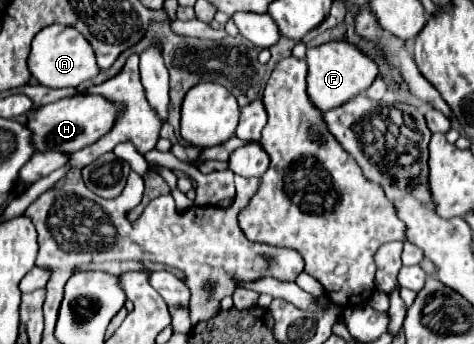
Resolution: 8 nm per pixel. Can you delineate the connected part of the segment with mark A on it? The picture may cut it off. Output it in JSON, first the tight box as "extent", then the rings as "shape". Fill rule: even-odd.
{"extent":[28,24,100,88],"shape":[[[62,24],[46,26],[34,36],[32,50],[28,56],[28,70],[38,84],[50,86],[50,88],[66,88],[66,86],[76,88],[84,80],[100,72],[96,58],[94,58],[94,50],[88,44],[88,40],[76,28],[62,26]]]}

